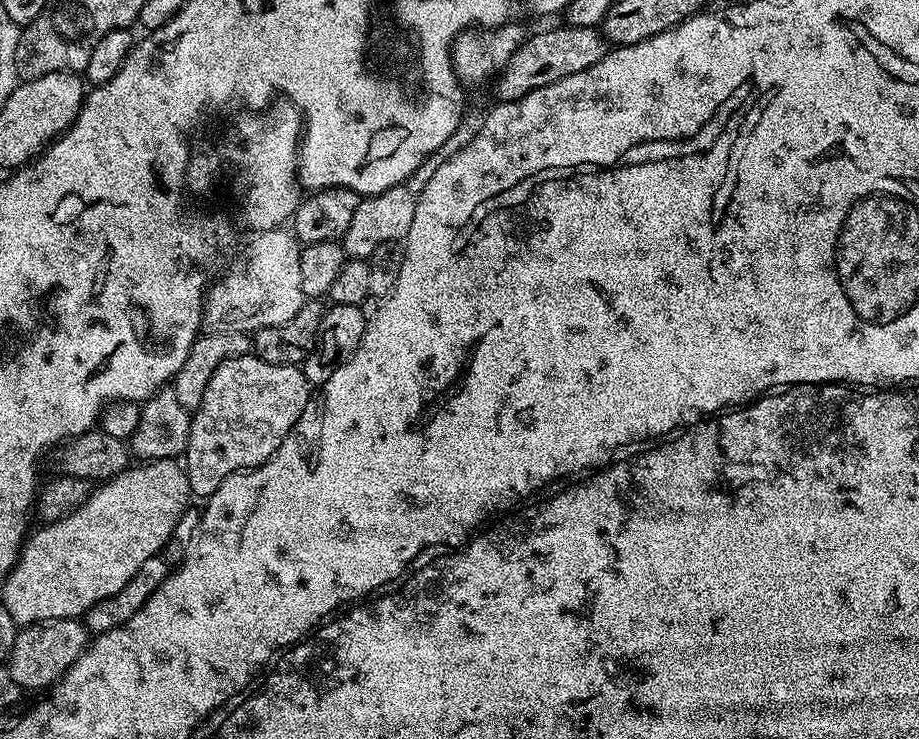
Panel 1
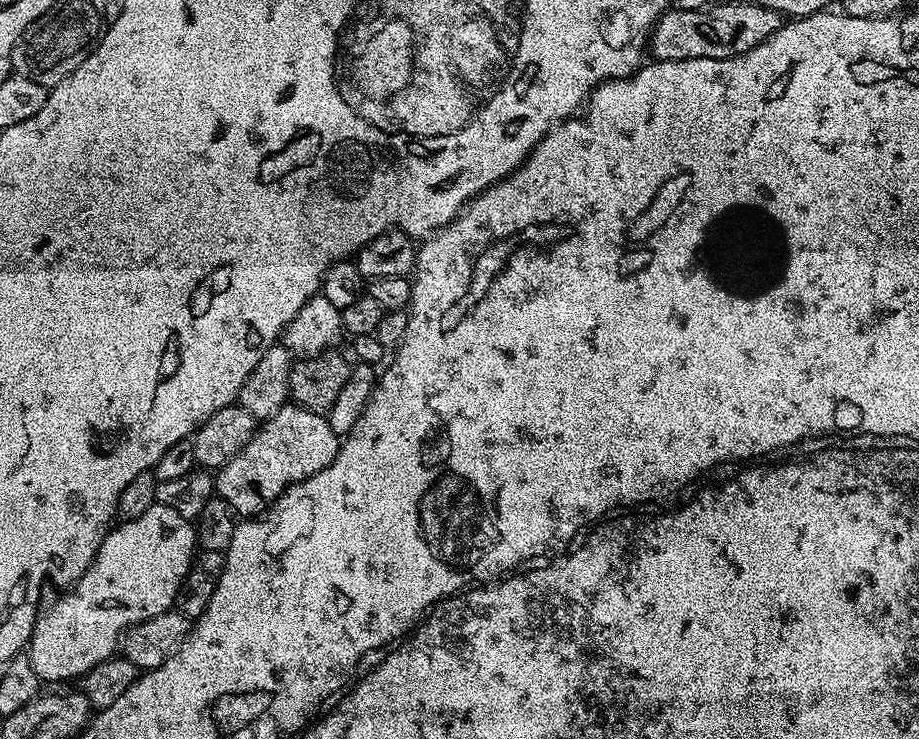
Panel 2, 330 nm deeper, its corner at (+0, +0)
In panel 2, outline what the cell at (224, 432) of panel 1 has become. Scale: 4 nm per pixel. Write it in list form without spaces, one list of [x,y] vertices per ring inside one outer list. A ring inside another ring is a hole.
[[[289,402],[287,404],[283,404],[278,411],[274,413],[274,415],[268,420],[263,421],[257,427],[257,430],[254,435],[246,442],[246,446],[240,449],[239,452],[235,454],[222,465],[214,476],[214,492],[215,495],[221,496],[221,498],[228,503],[230,507],[232,507],[233,513],[237,517],[240,518],[255,518],[265,512],[268,511],[269,507],[275,504],[276,499],[286,491],[290,485],[297,484],[298,482],[302,482],[306,478],[310,478],[314,474],[318,474],[322,470],[326,470],[326,466],[330,466],[330,462],[334,462],[334,458],[338,454],[338,450],[340,449],[342,440],[341,437],[336,436],[334,434],[334,430],[330,430],[330,422],[328,421],[327,415],[321,414],[319,412],[311,412],[310,410],[306,410],[300,404],[295,402]]]

